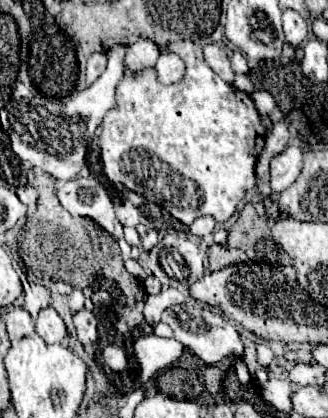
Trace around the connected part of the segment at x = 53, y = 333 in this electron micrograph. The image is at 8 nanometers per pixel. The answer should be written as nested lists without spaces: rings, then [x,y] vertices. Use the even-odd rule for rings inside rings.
[[[47,306],[36,316],[35,331],[47,344],[63,342],[67,336],[67,328],[61,320],[61,316],[55,312],[55,308]]]

